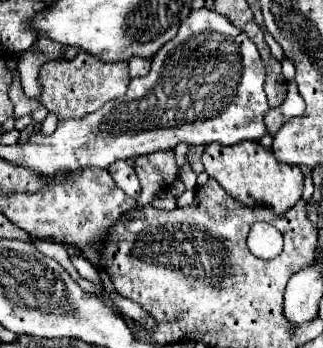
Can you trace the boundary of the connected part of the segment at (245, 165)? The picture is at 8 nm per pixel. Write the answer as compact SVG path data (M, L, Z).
M246 140L246 144L234 144L230 148L222 144L206 146L202 154L202 164L208 176L220 182L220 186L246 206L268 206L274 212L284 214L302 198L302 170L300 166L278 164L274 154L260 146L258 142Z

